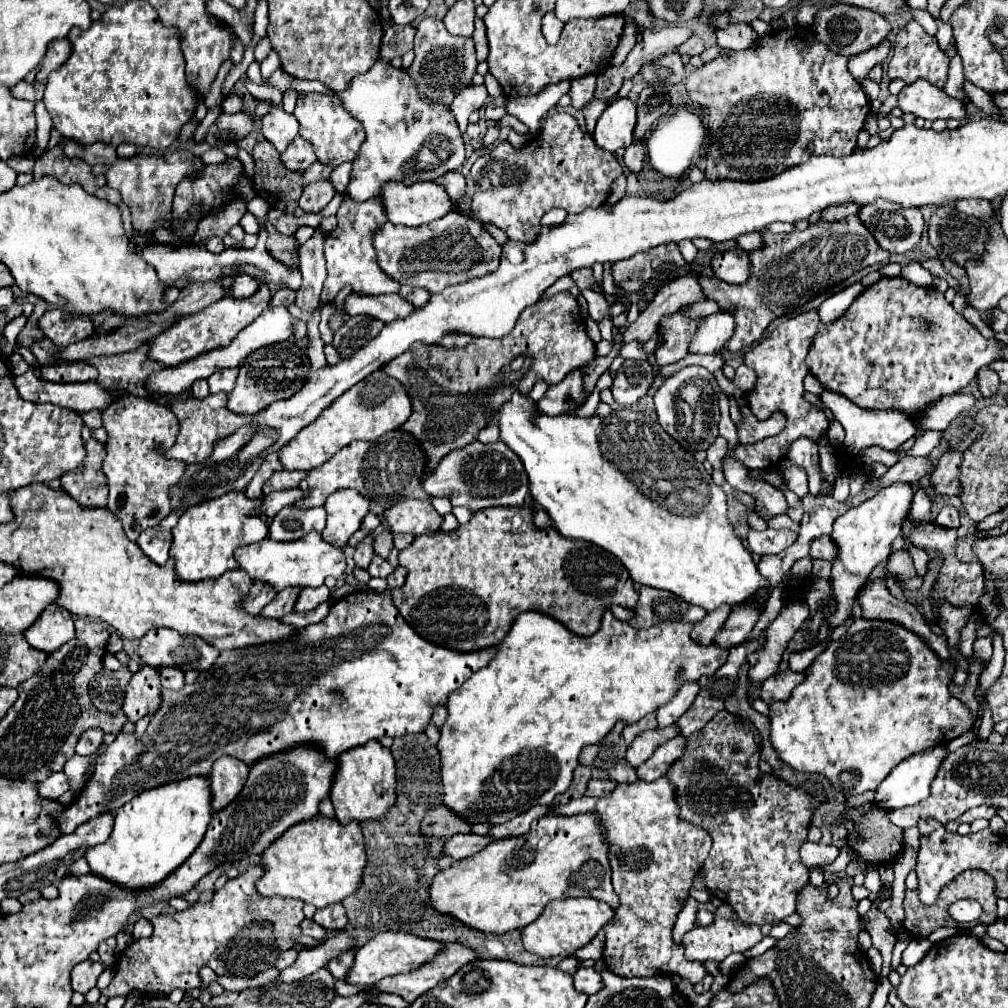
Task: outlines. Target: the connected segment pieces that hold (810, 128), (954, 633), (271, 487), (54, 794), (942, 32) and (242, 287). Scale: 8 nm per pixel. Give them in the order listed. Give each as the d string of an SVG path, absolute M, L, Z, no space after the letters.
M784 28L756 38L746 50L720 54L688 76L686 90L692 102L710 110L706 124L710 138L706 150L706 176L710 180L760 182L806 162L810 158L808 144L814 144L814 154L828 156L848 156L856 150L856 136L870 114L870 100L848 72L848 58L816 48L822 50L812 28Z
M940 602L940 622L938 626L944 630L946 642L950 648L958 650L960 630L966 626L966 620L970 616L968 608L954 608L948 602Z
M280 470L280 472L272 474L272 478L268 478L262 492L270 494L270 492L276 492L276 490L284 490L284 488L296 488L304 476L306 476L306 472L300 472L300 470L292 470L292 472Z
M56 772L50 778L46 778L44 782L38 784L38 794L40 798L48 798L48 800L56 800L60 798L68 788L68 780L64 776L64 772Z
M938 20L938 34L936 34L936 42L942 48L942 52L952 60L956 56L956 48L954 48L954 36L952 36L952 26L948 22L940 22Z
M240 274L238 278L234 278L232 284L232 296L234 298L248 298L252 296L262 282L256 282L256 278L248 278L248 274Z

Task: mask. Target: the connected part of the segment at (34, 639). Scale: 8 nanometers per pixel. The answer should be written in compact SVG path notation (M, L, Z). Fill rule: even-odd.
M50 604L24 632L24 636L32 648L50 654L74 636L72 614L56 604Z

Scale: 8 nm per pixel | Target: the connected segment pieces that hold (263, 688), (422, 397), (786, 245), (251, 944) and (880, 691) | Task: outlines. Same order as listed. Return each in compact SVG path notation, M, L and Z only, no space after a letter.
M388 590L352 592L342 600L336 600L322 622L298 628L294 638L268 642L264 646L248 646L246 650L224 650L216 664L200 672L194 684L186 684L180 690L162 688L160 710L152 716L146 732L142 736L120 732L118 738L98 756L94 774L88 778L82 792L62 810L62 814L56 814L54 822L58 824L60 834L72 834L72 830L88 818L96 818L96 814L106 812L114 814L144 790L192 776L210 776L212 764L220 756L234 756L246 766L252 766L256 758L268 758L268 754L276 754L276 750L300 744L318 744L326 758L336 758L368 740L418 734L430 722L434 708L446 704L448 694L462 686L472 672L484 668L492 660L494 652L494 648L488 648L460 654L440 648L420 638L404 618L400 618Z
M558 292L526 308L512 334L498 340L472 338L466 348L456 350L420 342L412 344L408 352L388 362L382 372L400 380L408 390L412 414L400 430L412 434L428 458L420 480L424 482L444 454L478 440L478 432L488 424L488 406L498 410L514 392L528 394L538 380L546 384L562 382L568 372L590 364L594 350L596 346L586 334L578 302L570 292Z
M848 216L840 222L818 220L806 230L794 230L790 234L772 234L768 230L760 230L760 236L762 246L748 252L752 262L752 274L748 276L748 282L732 286L704 272L698 276L704 296L714 300L722 312L732 314L736 320L734 334L724 344L724 350L730 352L738 352L756 344L768 324L778 316L804 306L848 276L860 272L866 266L886 262L890 256L876 244L858 216Z
M250 866L244 874L228 880L224 888L216 890L212 902L196 902L182 912L152 916L152 936L134 940L124 952L118 954L114 978L110 986L102 990L102 996L126 996L134 990L140 994L168 996L174 988L190 992L196 988L196 974L202 966L210 966L218 976L254 976L272 968L276 956L294 946L290 936L300 934L304 902L300 899L269 898L258 894L254 882L260 876L262 868Z
M854 620L848 632L826 646L804 670L804 682L784 702L770 704L770 744L778 756L798 772L824 774L840 794L864 794L878 784L902 760L928 748L948 744L970 730L974 718L956 700L948 684L952 664L942 662L916 634L894 622Z

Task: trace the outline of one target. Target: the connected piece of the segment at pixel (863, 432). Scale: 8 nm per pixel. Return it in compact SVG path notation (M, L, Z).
M824 390L820 398L832 410L834 418L842 424L842 428L846 430L846 438L844 438L842 446L848 454L856 456L870 446L880 446L880 448L892 452L898 446L902 446L908 438L912 438L916 432L912 418L904 418L904 414L900 414L900 410L864 410L864 408L858 408L856 404L852 404L848 398L844 398L836 392L828 392L828 390Z

